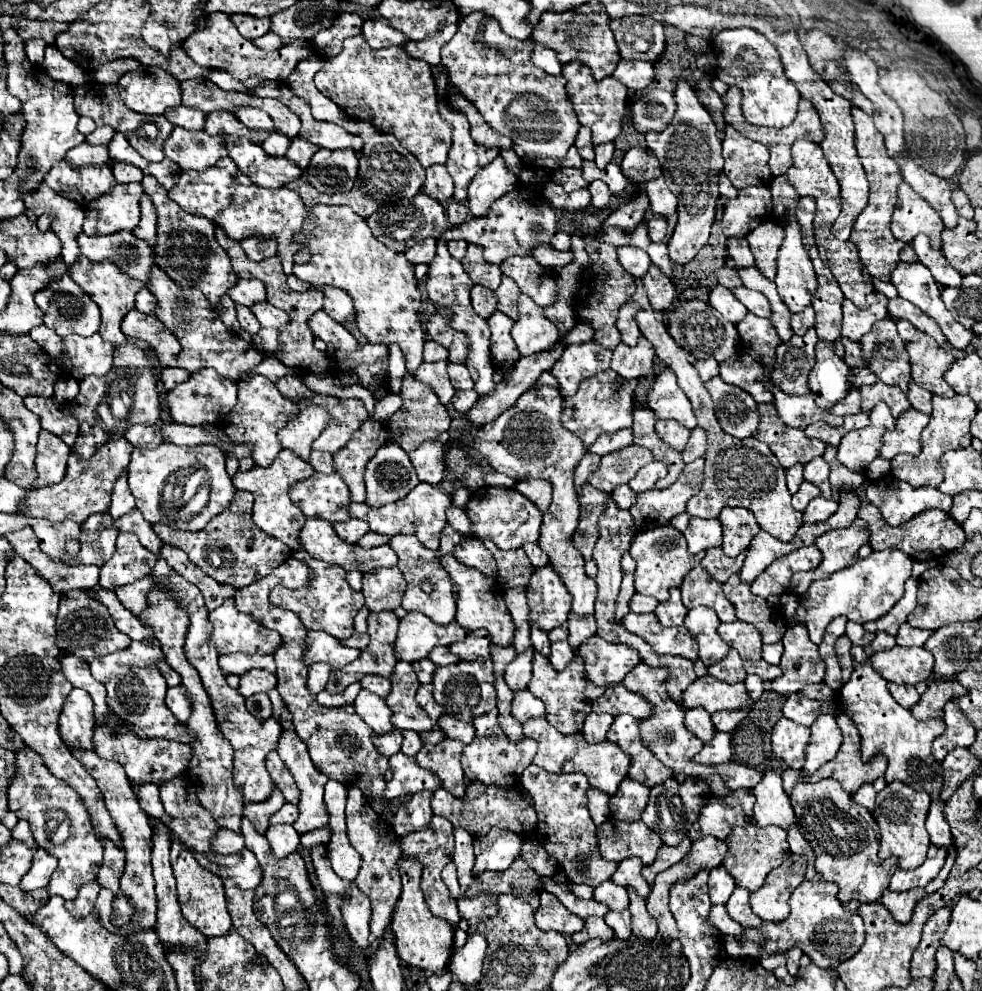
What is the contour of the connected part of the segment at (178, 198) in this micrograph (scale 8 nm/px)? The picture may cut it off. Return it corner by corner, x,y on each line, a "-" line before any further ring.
230,157
220,159
214,167
206,171
186,171
180,175
176,187
168,191
170,199
174,199
184,211
202,215
210,219
214,225
222,227
226,235
234,241
242,241
246,237
264,237
276,239
278,257
282,259
284,273
292,273
292,257
294,251
302,249
302,243
294,241
294,235
302,233
304,221
310,217
310,209
302,203
296,191
286,187
280,189
262,189
248,175
238,171
236,163

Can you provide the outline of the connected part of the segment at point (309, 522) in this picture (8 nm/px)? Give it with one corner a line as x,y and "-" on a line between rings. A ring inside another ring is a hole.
306,519
306,525
300,531
300,539
302,539
302,547
310,553
310,557
340,565
346,569
346,572
350,569
358,569
361,573
366,573
374,567
390,568
398,563
398,557
390,545
381,545
367,550
358,544
342,543
342,539
338,539
338,535
334,535
332,525
322,521
322,519

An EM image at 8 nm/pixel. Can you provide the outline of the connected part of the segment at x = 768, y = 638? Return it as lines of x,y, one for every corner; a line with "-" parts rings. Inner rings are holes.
732,575
724,583
724,595
734,603
736,617
740,621
752,623
762,633
764,643
778,643
786,633
786,621
772,613
764,599
750,591
748,583
742,583
738,575

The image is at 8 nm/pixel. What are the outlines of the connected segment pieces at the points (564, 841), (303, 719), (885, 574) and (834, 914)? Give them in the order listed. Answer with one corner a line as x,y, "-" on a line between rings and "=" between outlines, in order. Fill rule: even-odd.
536,765
526,767
522,773
522,785
534,799
534,807
538,813
538,825
536,825
536,835
530,829
528,831
528,841
536,843
536,837
540,845
562,865
568,881
570,891
580,897
580,899
592,899
592,887
598,887
600,883
608,881
614,871
616,863
602,859
598,851
598,839
596,839
596,825
590,819
588,813
588,803
586,803
586,791
590,789
588,779
582,773
566,773
566,775
554,775
546,773
-
574,883
584,883
584,885
574,885
=
290,557
276,571
272,571
266,579
260,579
258,583
252,583
252,585
238,589
238,593
234,597
236,609
240,613
252,615
258,623
262,623
264,627
274,629
282,635
282,643
274,651
274,659
278,665
276,689
282,695
282,699
292,715
294,731
308,745
308,753
310,753
314,767
318,767
318,771
328,775
328,779
340,781
344,785
358,785
366,793
368,799
388,801
384,795
384,791
386,791
384,773
390,769
390,763
384,755
380,755
376,751
376,747
372,743
372,729
358,717
358,713
354,711
352,705
330,709
330,707
322,707
316,701
316,695
306,687
308,665
302,659
304,649
306,649
308,629
292,611
274,607
268,601
268,591
271,591
274,585
281,584
289,589
299,589
304,587
308,581
310,581
310,569
306,567
306,563
302,563
302,559
-
294,565
300,565
300,569
=
884,549
884,551
874,551
866,559
858,559
854,565
836,571
828,579
814,581
810,589
800,595
800,603
806,607
806,629
810,633
812,643
822,643
824,631
828,623
844,615
854,623
868,623
884,617
904,595
904,581
910,577
914,559
904,555
898,549
=
804,881
790,895
790,915
780,923
766,923
762,931
744,931
742,941
738,945
736,939
726,937
724,951
728,957
752,957
754,959
754,943
764,943
766,951
788,951
790,947
800,947
818,967
836,967
842,961
850,959
858,953
864,943
864,925
856,913
846,911
838,897
836,883
828,881

